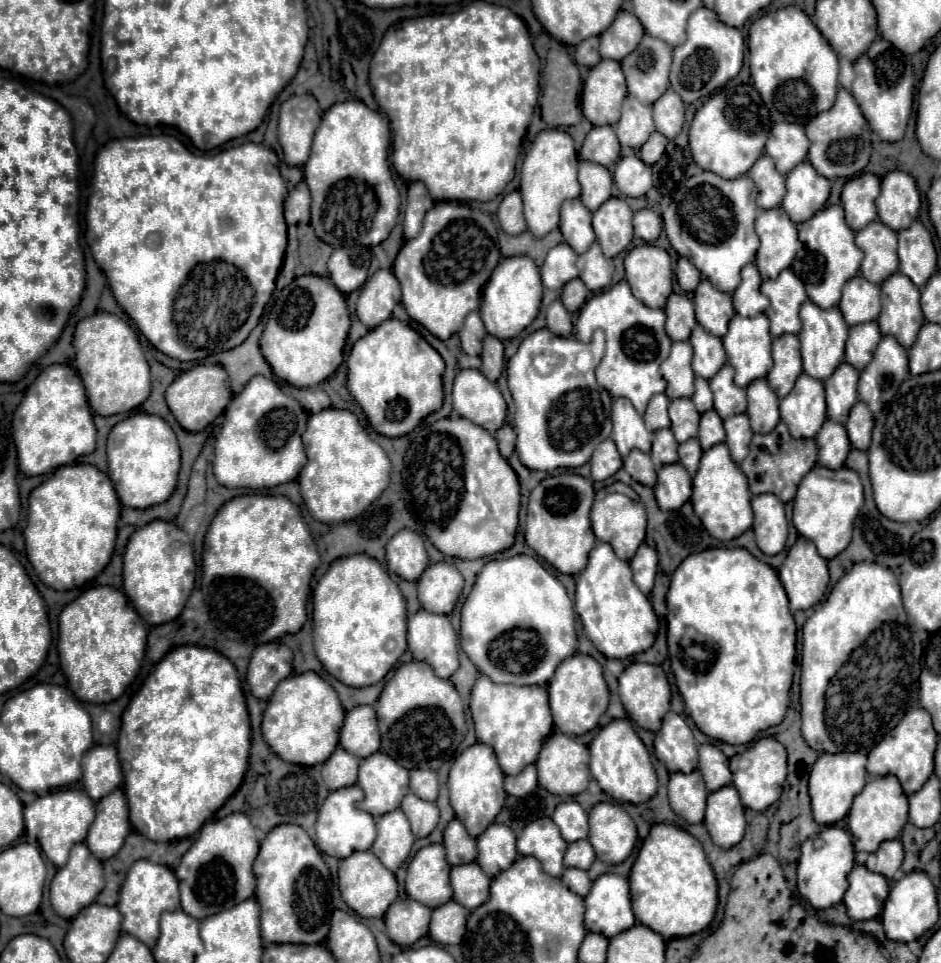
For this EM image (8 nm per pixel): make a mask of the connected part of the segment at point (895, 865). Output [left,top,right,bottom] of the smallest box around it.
[865,840,903,878]

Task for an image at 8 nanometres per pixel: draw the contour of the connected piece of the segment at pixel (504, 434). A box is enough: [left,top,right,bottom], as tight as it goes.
[495,424,515,458]

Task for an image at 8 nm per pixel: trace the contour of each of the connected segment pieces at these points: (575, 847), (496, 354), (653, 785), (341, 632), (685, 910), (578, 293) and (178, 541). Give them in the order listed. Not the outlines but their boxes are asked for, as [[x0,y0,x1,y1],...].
[[565,840,595,870],[481,336,505,380],[589,720,657,804],[313,554,407,688],[629,824,717,940],[561,278,589,312],[123,520,197,624]]

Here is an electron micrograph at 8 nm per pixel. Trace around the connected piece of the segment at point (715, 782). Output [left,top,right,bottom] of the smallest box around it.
[699,744,731,792]

